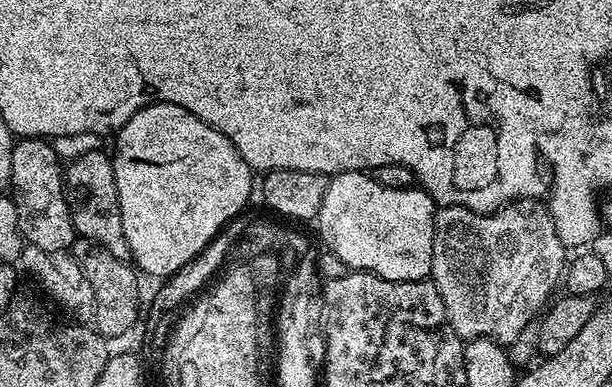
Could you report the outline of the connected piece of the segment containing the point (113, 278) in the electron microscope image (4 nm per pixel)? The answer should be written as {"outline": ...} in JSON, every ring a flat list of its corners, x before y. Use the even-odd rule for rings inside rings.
{"outline":[[78,239,71,252,94,291,96,331,106,338,132,333,133,323,137,320,137,310,142,307,139,291,136,289,137,272,134,265,115,258,115,254,111,254,106,248,97,247,90,240]]}

